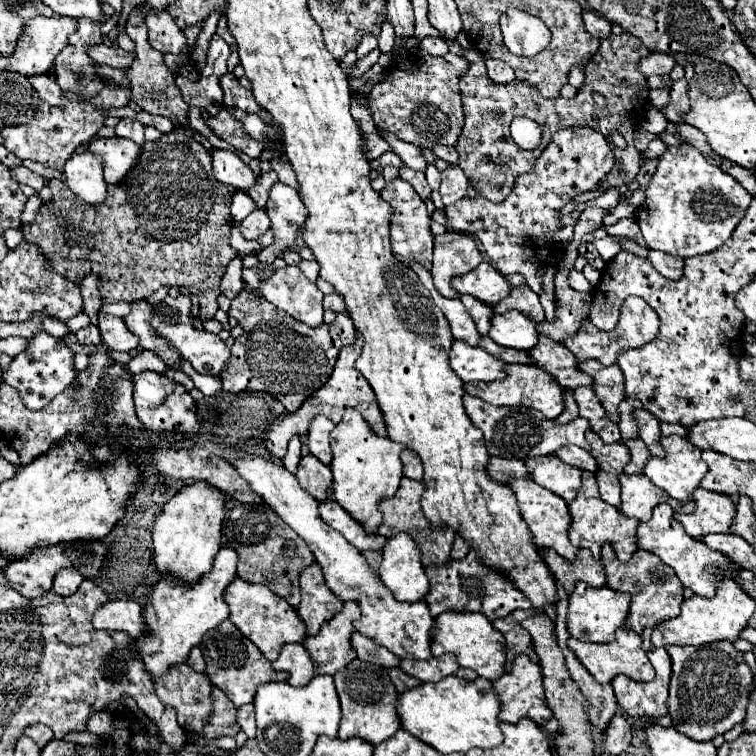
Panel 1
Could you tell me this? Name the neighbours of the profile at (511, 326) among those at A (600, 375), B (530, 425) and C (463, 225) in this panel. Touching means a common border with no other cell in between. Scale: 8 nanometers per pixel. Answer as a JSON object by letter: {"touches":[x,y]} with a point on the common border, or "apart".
{"A":"apart","B":"apart","C":"apart"}

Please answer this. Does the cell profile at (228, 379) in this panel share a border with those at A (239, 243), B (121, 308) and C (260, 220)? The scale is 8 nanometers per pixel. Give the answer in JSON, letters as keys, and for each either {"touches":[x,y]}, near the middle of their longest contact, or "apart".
{"A":"apart","B":"apart","C":"apart"}

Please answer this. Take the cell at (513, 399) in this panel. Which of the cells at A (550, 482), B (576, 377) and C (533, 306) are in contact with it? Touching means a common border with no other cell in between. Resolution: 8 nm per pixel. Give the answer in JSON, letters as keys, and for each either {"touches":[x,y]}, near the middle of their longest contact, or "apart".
{"A":"apart","B":{"touches":[549,375]},"C":"apart"}

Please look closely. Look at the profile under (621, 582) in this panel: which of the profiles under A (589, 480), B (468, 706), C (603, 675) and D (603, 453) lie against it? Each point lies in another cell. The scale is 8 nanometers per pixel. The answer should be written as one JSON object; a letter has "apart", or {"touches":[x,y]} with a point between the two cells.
{"A":{"touches":[614,553]},"B":"apart","C":{"touches":[630,631]},"D":"apart"}

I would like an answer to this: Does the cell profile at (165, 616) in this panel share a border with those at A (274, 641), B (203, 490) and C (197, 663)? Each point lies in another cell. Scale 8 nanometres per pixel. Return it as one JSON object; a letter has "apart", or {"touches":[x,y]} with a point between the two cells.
{"A":{"touches":[225,601]},"B":{"touches":[200,577]},"C":{"touches":[189,652]}}

